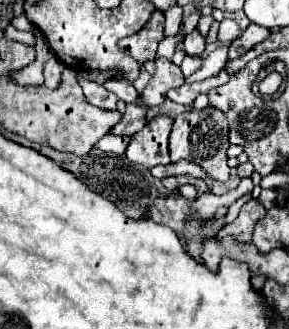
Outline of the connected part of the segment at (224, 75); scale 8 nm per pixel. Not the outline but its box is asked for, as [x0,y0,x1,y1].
[167,69,229,105]

